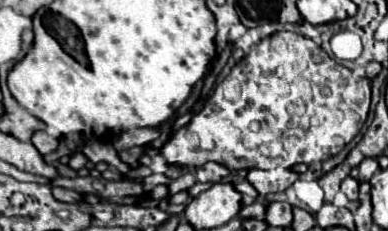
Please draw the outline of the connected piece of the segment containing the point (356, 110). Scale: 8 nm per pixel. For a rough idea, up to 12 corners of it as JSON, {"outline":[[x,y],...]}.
{"outline":[[296,32],[262,38],[172,166],[312,164],[364,126],[368,78]]}

